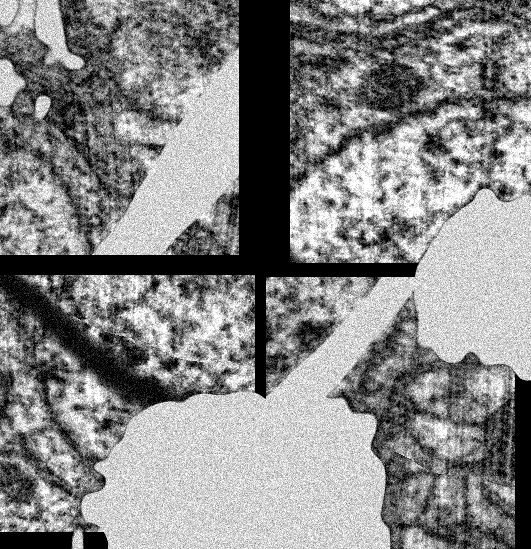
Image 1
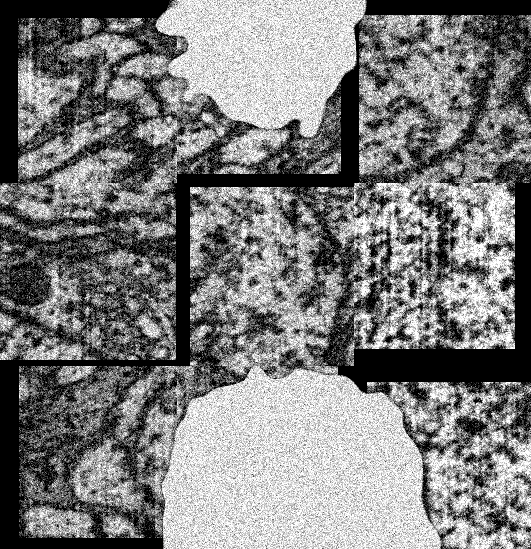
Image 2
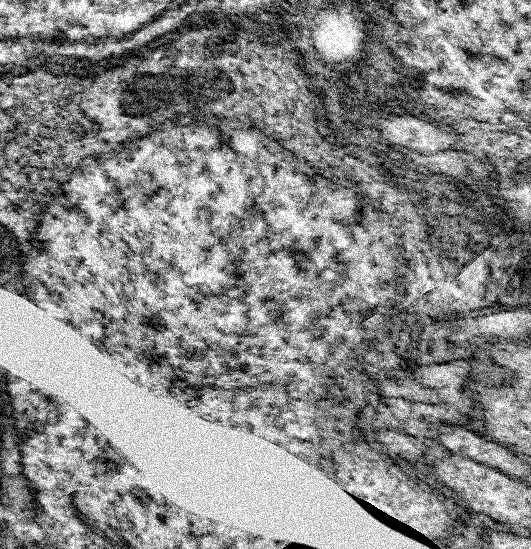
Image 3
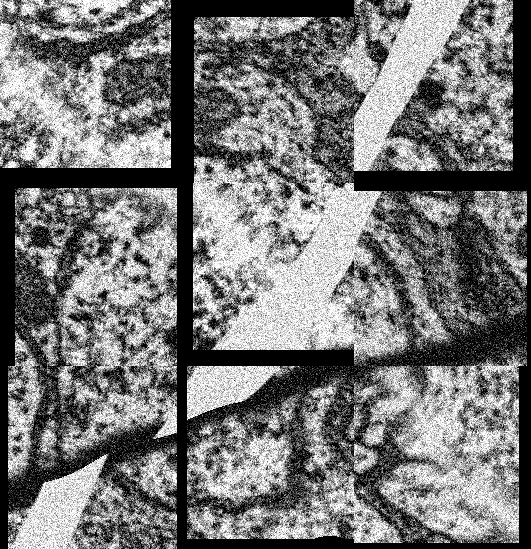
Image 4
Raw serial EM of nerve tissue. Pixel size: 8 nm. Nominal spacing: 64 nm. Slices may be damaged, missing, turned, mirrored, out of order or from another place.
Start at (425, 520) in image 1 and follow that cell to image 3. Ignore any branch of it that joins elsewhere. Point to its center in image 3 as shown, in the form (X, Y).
(424, 414)

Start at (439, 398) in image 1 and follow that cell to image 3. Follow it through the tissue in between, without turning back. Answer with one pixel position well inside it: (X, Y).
(432, 340)

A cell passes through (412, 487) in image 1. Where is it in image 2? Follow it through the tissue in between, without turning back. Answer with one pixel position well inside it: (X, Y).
(176, 92)

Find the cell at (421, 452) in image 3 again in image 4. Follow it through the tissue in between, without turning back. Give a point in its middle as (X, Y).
(360, 459)

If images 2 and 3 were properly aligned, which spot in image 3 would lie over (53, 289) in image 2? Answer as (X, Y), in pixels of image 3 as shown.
(111, 103)

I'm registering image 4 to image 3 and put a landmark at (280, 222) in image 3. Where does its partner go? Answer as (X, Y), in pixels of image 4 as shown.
(287, 209)

